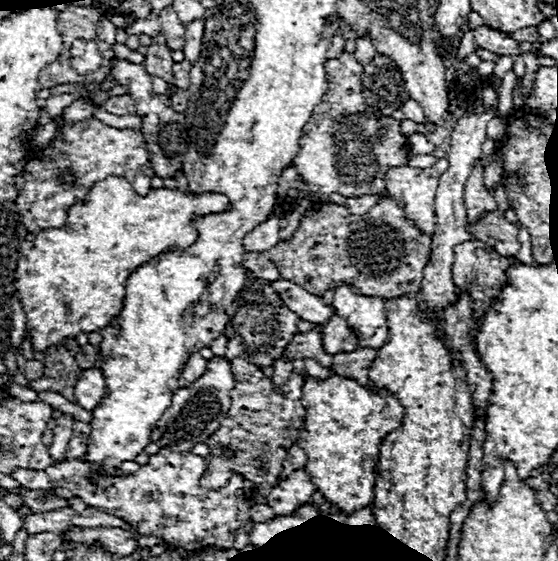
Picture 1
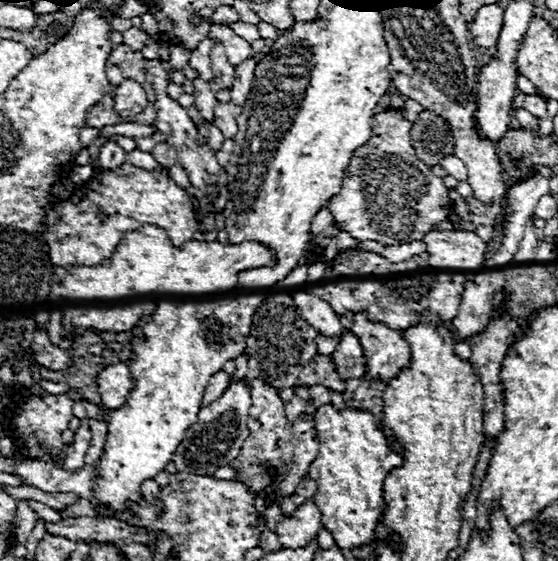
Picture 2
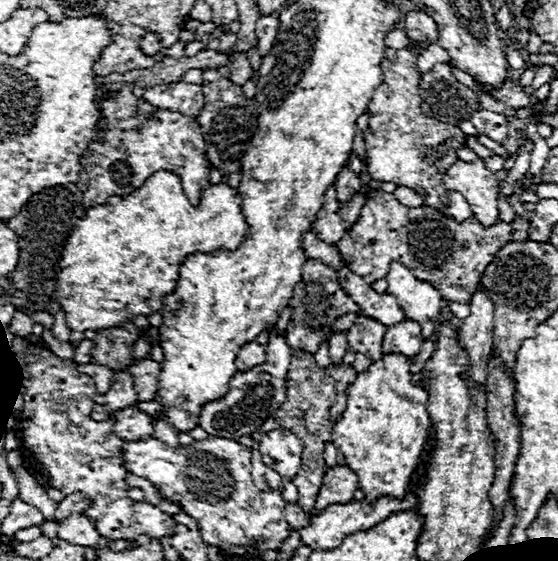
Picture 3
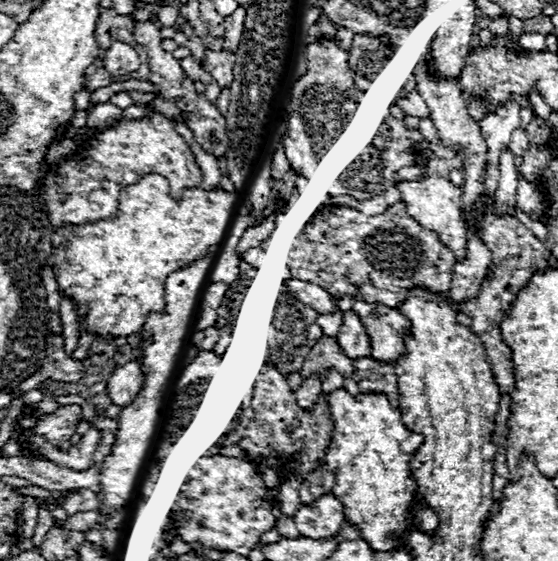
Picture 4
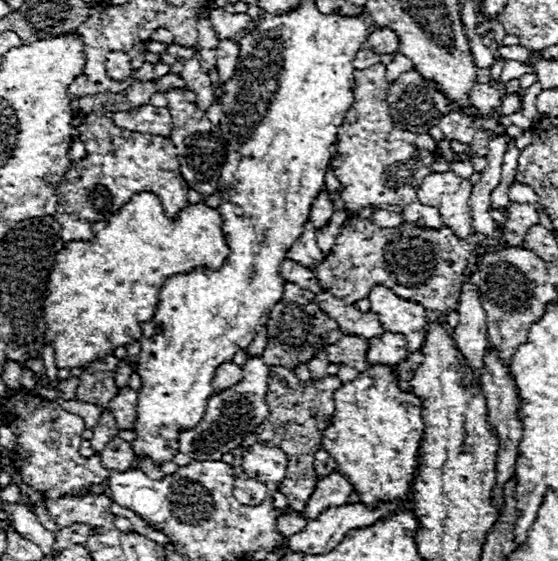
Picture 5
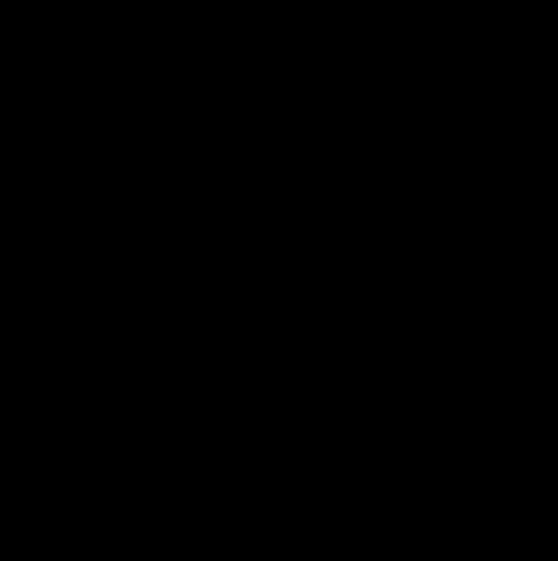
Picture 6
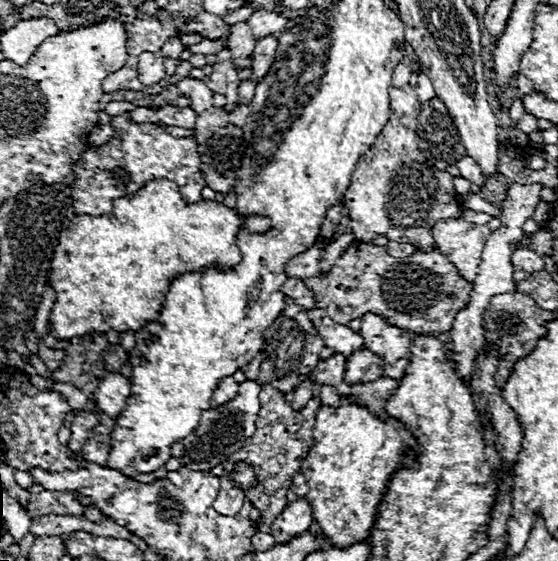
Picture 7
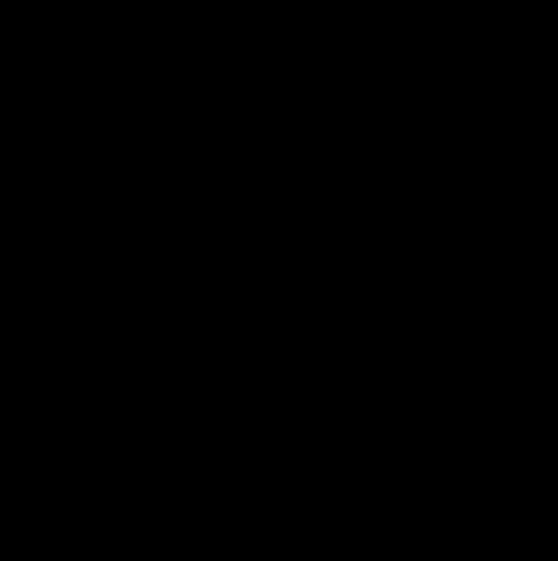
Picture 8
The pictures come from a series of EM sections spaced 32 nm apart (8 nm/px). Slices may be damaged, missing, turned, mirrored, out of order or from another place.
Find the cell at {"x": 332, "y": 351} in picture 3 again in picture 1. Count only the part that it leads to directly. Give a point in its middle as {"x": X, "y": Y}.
{"x": 283, "y": 369}

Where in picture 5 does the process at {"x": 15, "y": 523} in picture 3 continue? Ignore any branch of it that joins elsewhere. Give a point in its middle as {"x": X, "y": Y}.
{"x": 19, "y": 552}

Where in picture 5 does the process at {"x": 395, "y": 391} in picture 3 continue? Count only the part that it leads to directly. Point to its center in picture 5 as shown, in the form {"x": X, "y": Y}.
{"x": 377, "y": 434}

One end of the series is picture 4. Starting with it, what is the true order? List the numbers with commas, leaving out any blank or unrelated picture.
4, 2, 1, 7, 5, 3

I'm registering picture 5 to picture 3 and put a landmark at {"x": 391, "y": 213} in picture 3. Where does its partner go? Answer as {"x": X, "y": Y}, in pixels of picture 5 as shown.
{"x": 368, "y": 238}

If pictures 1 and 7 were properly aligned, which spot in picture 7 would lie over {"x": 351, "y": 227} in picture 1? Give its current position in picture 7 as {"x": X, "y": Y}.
{"x": 389, "y": 267}

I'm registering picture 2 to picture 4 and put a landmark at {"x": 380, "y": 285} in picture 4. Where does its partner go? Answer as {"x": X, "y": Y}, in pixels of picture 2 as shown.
{"x": 385, "y": 304}

